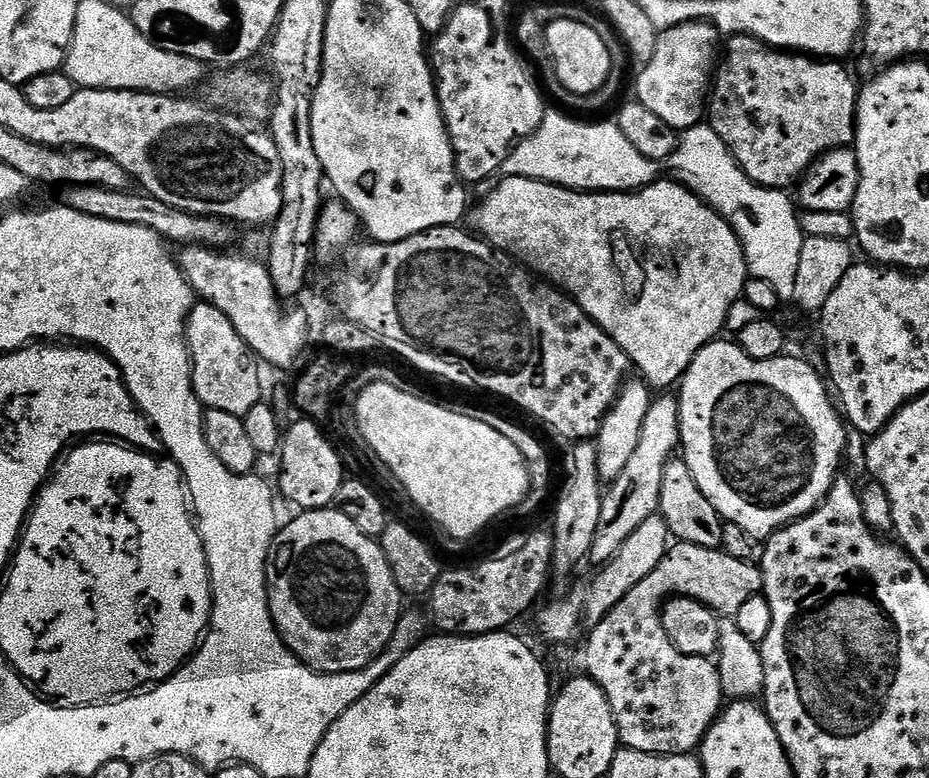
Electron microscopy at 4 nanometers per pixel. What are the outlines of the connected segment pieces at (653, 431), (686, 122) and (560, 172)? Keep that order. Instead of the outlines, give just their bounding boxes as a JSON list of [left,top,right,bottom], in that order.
[[590,394,681,566],[635,20,721,130],[502,111,661,192]]

